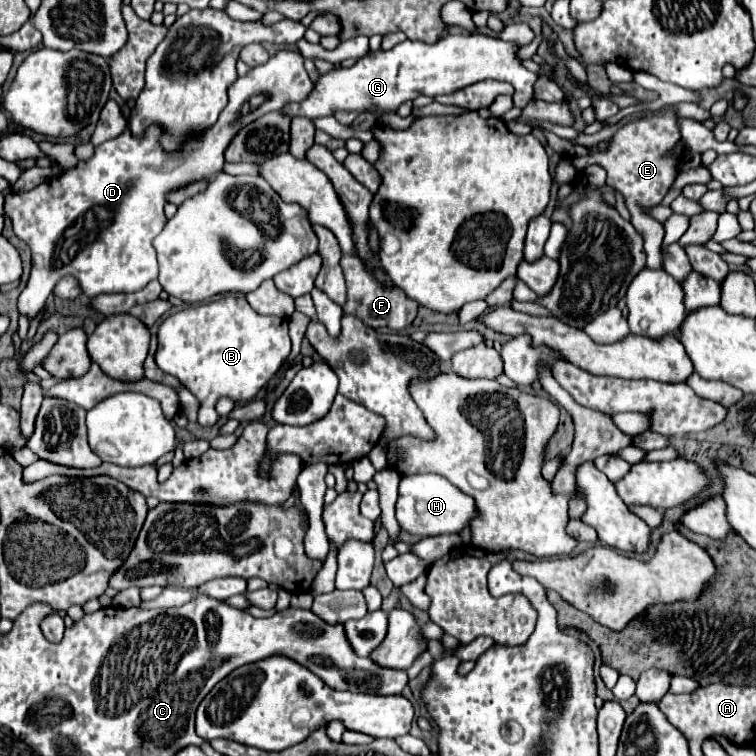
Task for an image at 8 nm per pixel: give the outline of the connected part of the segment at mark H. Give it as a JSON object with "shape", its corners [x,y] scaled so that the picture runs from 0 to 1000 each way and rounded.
{"shape":[[[533,628],[528,639],[528,660],[522,668],[522,684],[544,708],[578,710],[589,705],[610,705],[631,684],[628,660],[610,652],[583,628]]]}

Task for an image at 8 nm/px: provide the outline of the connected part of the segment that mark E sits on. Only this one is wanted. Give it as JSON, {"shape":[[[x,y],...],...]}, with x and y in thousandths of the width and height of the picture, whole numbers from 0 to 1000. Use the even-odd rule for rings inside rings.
{"shape":[[[885,147],[877,152],[864,152],[864,155],[853,155],[845,157],[840,163],[832,163],[827,168],[821,168],[813,179],[811,187],[806,192],[806,197],[800,202],[790,202],[790,205],[774,205],[774,208],[761,208],[761,221],[763,224],[774,224],[784,216],[800,221],[803,226],[803,245],[813,247],[816,253],[824,255],[827,266],[829,266],[829,276],[835,282],[835,295],[837,300],[848,308],[852,317],[852,329],[856,335],[856,353],[858,356],[877,356],[877,337],[874,337],[874,319],[878,313],[878,299],[861,290],[858,284],[851,282],[853,274],[864,274],[872,271],[874,263],[880,261],[880,255],[885,253],[888,242],[896,234],[896,213],[893,210],[882,210],[880,202],[885,197],[890,197],[890,192],[901,184],[898,179],[898,168],[896,168],[896,149]]]}

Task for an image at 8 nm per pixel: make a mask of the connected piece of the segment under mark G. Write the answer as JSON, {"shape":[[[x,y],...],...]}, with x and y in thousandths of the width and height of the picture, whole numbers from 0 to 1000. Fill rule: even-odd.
{"shape":[[[589,46],[575,60],[560,54],[536,52],[520,65],[499,65],[475,78],[467,89],[454,91],[443,89],[430,99],[422,99],[414,120],[403,134],[380,136],[374,152],[385,157],[392,153],[413,160],[429,153],[442,153],[446,147],[464,149],[488,149],[496,144],[508,147],[501,163],[517,171],[538,171],[549,153],[532,156],[525,144],[536,134],[546,134],[552,126],[591,126],[602,123],[618,112],[626,112],[636,104],[671,107],[681,115],[679,134],[681,142],[694,142],[705,131],[705,107],[708,99],[689,86],[684,78],[684,60],[642,46]]]}

